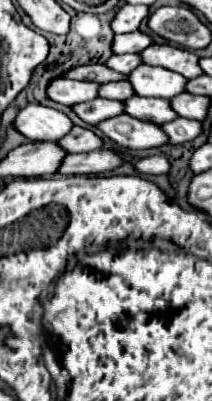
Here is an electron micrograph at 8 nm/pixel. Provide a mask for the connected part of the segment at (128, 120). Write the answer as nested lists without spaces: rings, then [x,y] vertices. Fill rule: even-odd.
[[[116,115],[104,119],[96,125],[108,139],[124,149],[150,149],[166,143],[166,133],[154,125],[140,119],[132,119],[130,115]]]

